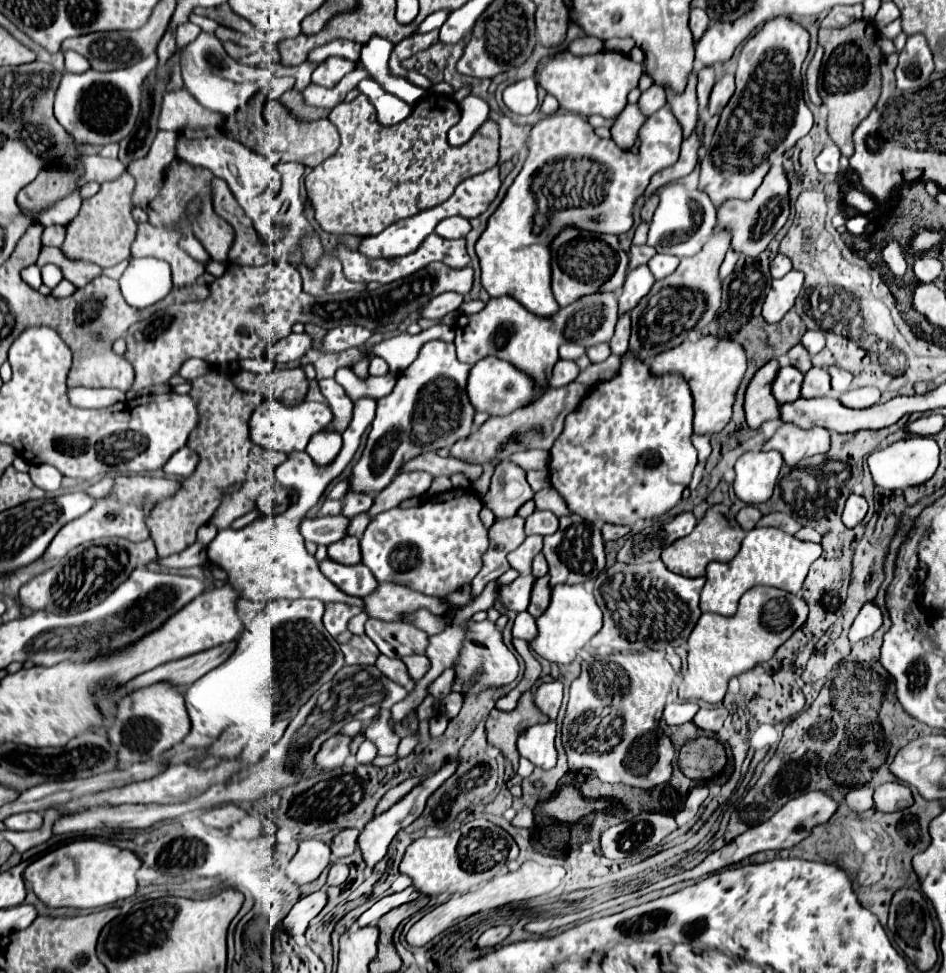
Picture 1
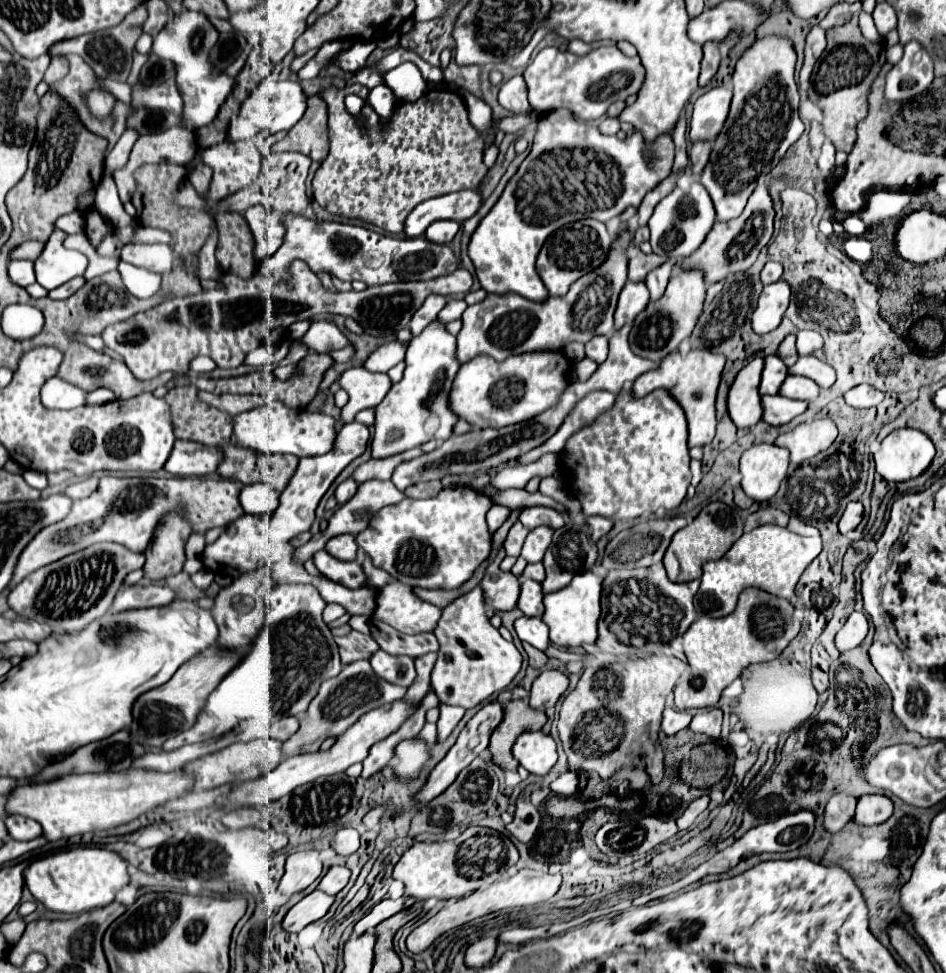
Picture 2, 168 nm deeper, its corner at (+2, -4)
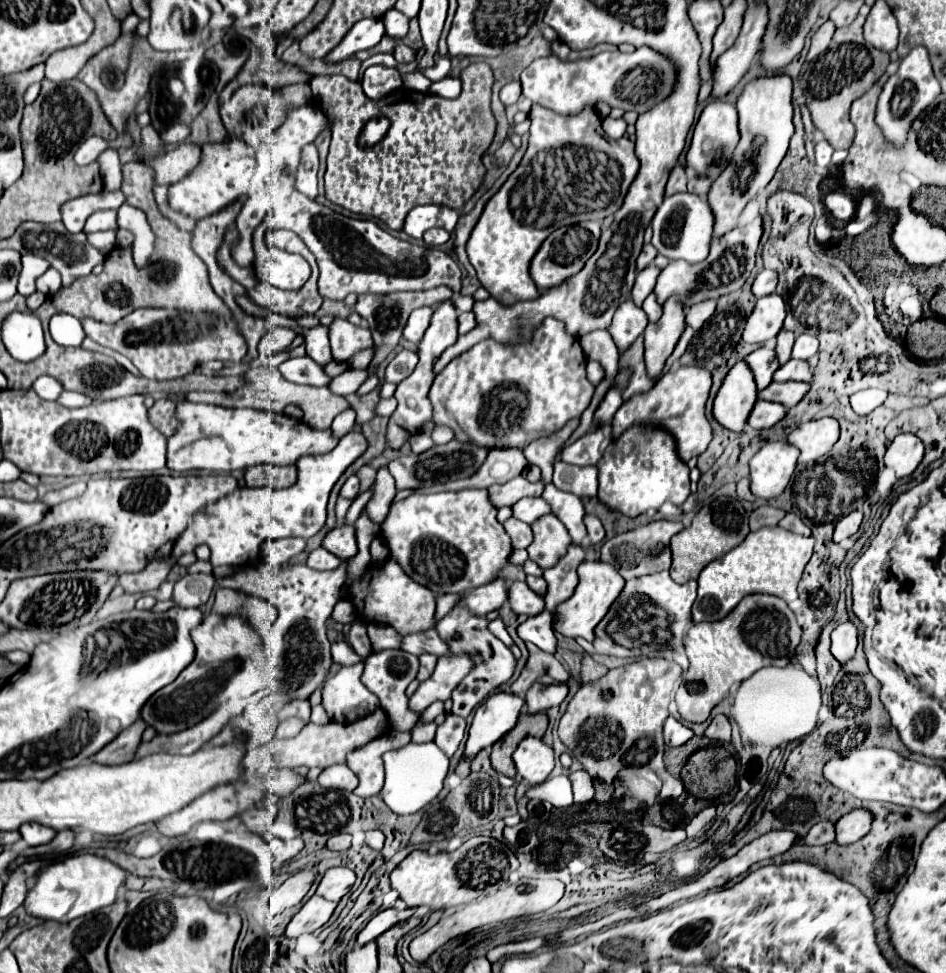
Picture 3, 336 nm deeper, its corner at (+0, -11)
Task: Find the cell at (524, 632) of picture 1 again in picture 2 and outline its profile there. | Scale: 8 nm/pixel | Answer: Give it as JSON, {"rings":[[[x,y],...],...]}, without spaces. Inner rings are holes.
{"rings":[[[520,617],[514,621],[514,629],[522,641],[528,641],[530,645],[542,651],[548,649],[548,625],[540,617]]]}

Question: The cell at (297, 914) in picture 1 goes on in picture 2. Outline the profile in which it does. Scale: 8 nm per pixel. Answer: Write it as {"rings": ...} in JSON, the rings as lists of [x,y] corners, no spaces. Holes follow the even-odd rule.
{"rings":[[[312,891],[308,893],[304,899],[300,899],[290,911],[288,915],[284,917],[284,929],[286,931],[292,931],[292,933],[298,933],[302,931],[306,925],[322,919],[330,905],[334,903],[334,897],[326,895],[324,891]]]}

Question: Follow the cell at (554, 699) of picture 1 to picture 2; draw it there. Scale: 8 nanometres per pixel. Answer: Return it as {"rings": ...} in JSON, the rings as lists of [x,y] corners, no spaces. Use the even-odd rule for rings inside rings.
{"rings":[[[542,671],[536,681],[532,683],[530,689],[530,697],[528,703],[534,709],[542,709],[546,711],[548,707],[554,707],[556,701],[560,699],[560,695],[568,689],[570,681],[566,677],[566,673],[562,671]]]}

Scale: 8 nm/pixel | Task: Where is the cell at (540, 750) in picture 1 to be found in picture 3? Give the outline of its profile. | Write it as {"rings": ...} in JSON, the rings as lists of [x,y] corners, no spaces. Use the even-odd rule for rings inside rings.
{"rings":[[[528,736],[518,744],[514,752],[514,764],[522,780],[532,786],[542,784],[554,770],[554,750],[542,740]]]}

